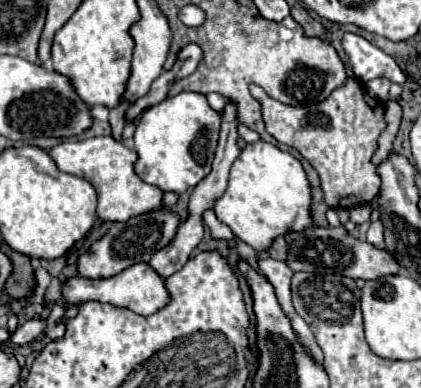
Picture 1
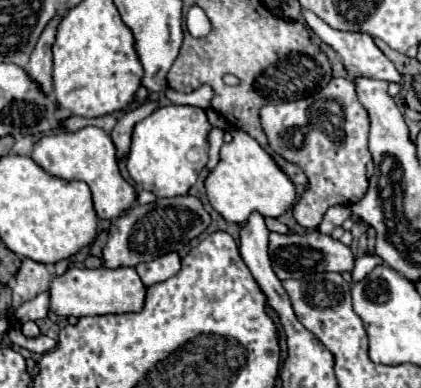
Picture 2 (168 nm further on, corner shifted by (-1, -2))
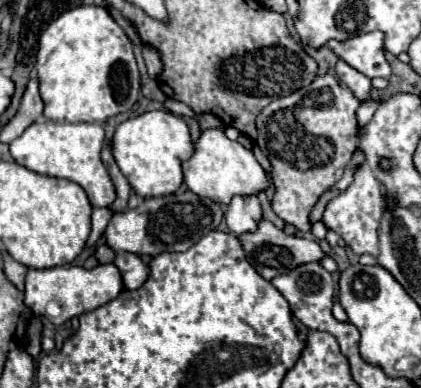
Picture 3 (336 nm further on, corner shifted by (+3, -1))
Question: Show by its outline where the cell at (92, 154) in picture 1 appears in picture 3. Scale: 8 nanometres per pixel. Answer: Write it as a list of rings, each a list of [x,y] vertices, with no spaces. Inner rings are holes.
[[[46,120],[30,124],[20,138],[10,142],[10,154],[16,160],[16,164],[26,166],[32,172],[54,178],[66,178],[80,184],[88,194],[92,206],[104,208],[112,204],[112,200],[116,198],[116,190],[112,188],[108,170],[100,158],[102,144],[104,144],[104,126],[98,122],[68,124]]]

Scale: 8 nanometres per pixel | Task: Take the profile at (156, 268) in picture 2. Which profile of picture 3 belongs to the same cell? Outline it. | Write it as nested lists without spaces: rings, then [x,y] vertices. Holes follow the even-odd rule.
[[[120,252],[114,260],[114,266],[120,270],[124,290],[140,288],[140,284],[144,284],[144,280],[148,278],[148,272],[150,272],[148,264],[140,256],[128,254],[128,252]]]

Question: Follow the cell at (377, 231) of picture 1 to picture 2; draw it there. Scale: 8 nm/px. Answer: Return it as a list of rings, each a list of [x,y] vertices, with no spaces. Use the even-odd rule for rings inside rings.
[[[368,251],[366,255],[362,255],[362,257],[356,259],[356,265],[354,265],[354,271],[352,271],[352,279],[354,281],[362,281],[380,263],[384,263],[384,261],[376,253],[370,253]]]

